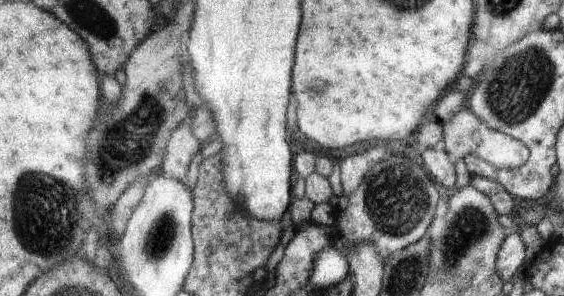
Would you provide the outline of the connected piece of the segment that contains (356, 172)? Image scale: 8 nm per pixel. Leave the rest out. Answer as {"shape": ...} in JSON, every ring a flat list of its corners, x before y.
{"shape":[[381,143,381,145,371,147,369,151,347,156,340,161,342,195,351,197,361,187,363,181,365,181,369,169,375,163,378,164,381,161,385,161,387,157,391,157,391,151,387,149,387,145]]}

